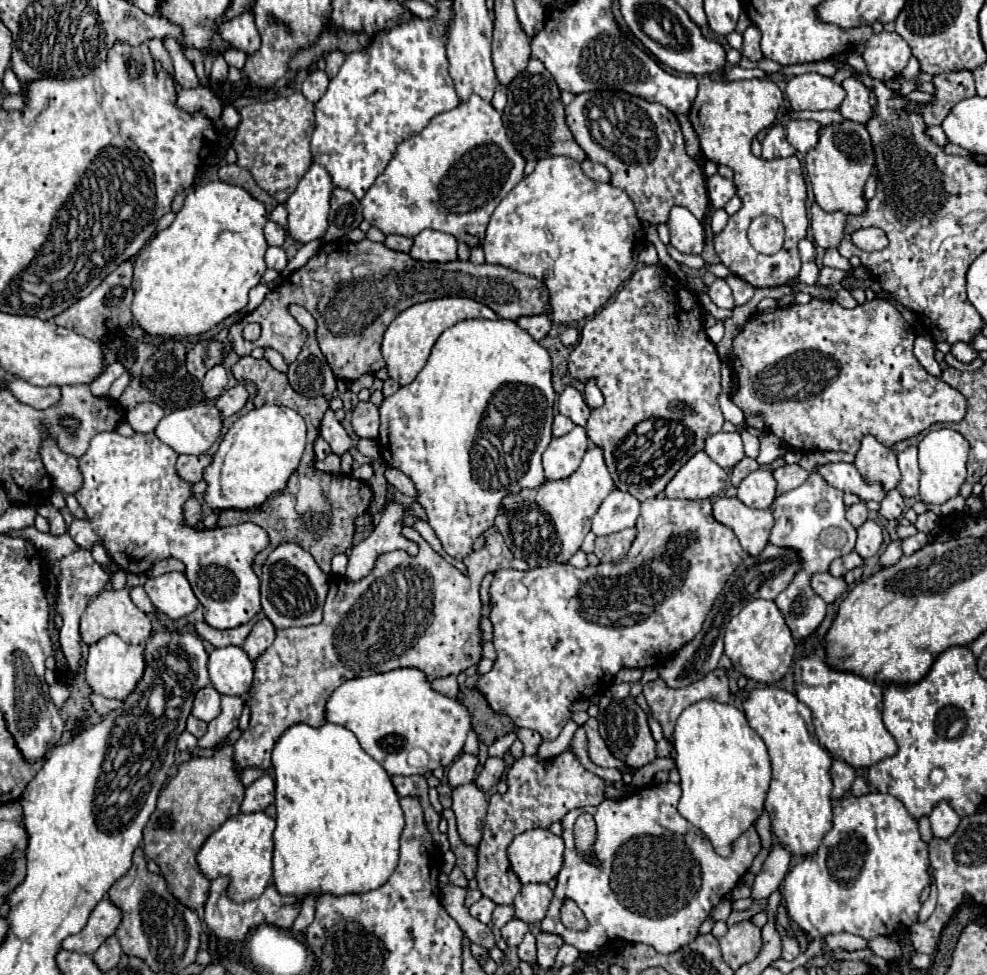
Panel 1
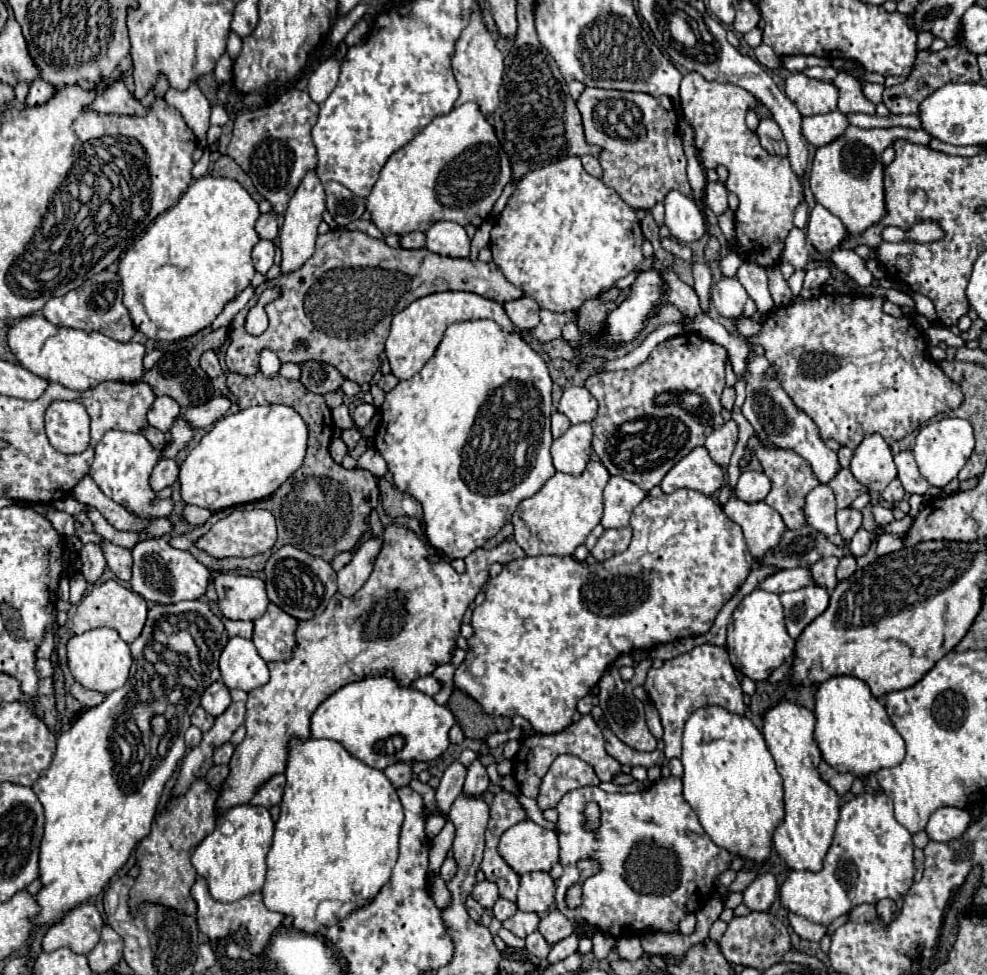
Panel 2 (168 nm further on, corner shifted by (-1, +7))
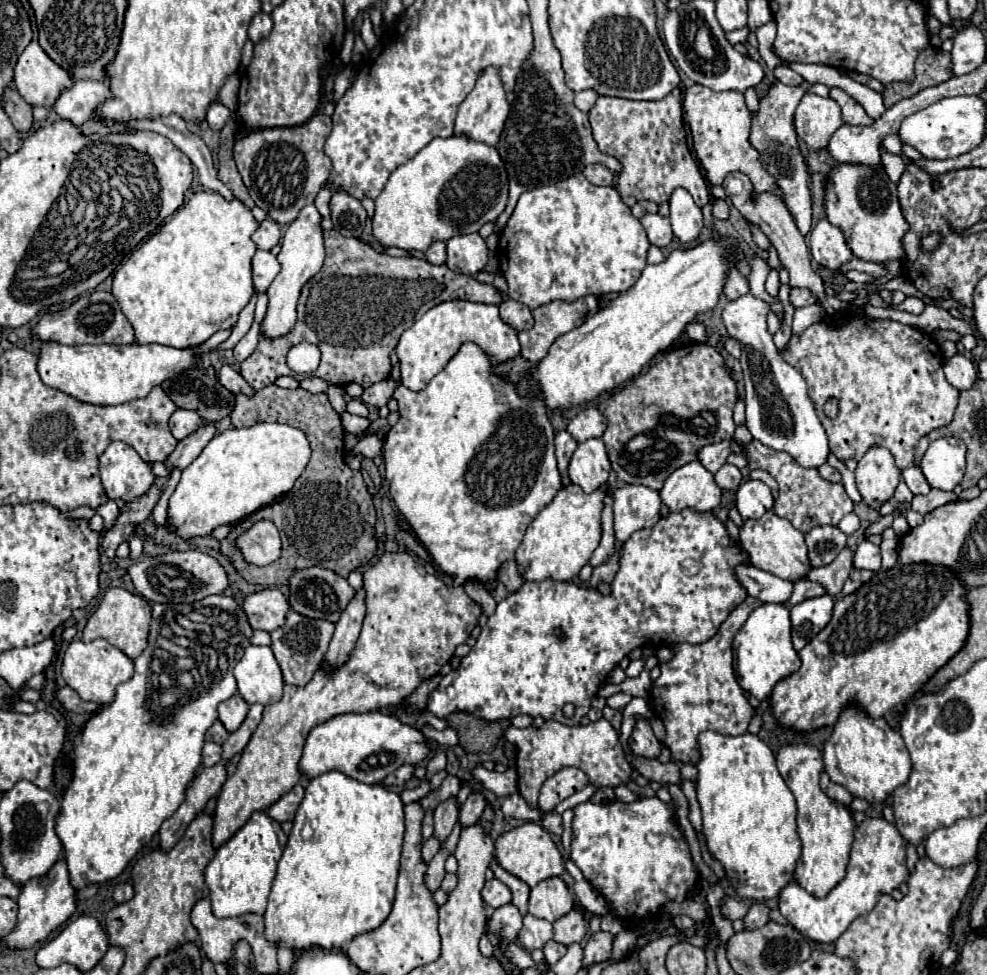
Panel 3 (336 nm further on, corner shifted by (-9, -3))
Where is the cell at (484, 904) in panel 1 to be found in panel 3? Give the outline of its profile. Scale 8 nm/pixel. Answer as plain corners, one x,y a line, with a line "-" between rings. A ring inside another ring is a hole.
499,879
485,881
481,895
483,895
483,901
487,905
491,905
493,909
497,909
497,907
501,907
505,903
511,903
511,891
509,891
509,887
505,883
501,883

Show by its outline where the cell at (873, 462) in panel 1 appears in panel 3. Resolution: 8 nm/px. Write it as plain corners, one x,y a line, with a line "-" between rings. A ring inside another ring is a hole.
871,447
857,463
855,481
857,489
871,509
879,509
893,497
901,471
895,467
893,455
885,447

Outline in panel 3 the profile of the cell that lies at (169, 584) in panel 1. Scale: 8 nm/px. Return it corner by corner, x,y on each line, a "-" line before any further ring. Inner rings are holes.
197,549
169,551
163,555
143,559
139,563
129,565
127,573
133,579
137,593
153,603
193,603
209,595
223,593
229,585
223,565
215,557

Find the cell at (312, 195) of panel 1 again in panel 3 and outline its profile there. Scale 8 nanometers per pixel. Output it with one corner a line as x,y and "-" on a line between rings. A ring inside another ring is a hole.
307,205
301,209
299,217
289,225
281,239
281,251
277,255
277,261
281,265
279,275
273,279
273,283
267,289
267,313
259,325
259,333
265,339
279,339
285,337
297,323
295,307
301,293
301,287
319,273
323,265
325,249
323,249
323,229
321,229
321,215
315,205

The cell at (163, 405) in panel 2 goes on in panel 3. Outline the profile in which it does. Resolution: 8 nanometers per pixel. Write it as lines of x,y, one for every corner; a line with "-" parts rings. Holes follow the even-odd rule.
177,409
169,421
169,429
171,429
173,437
179,441
185,439
187,435
195,433
201,425
205,425
205,421
195,411
187,411
187,409

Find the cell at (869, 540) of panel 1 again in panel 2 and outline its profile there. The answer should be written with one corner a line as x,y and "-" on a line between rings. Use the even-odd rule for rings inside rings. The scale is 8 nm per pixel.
859,529
853,539
849,541
849,549
853,551
853,555
857,557
863,557
869,549
871,549
871,533
865,531
865,529

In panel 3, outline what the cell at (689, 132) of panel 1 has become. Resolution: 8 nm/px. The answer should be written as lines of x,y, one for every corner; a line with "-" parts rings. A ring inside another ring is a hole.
735,275
735,277
731,277
731,279
727,281
727,285
725,285
725,291
723,291
723,293
727,295
727,299
729,299
729,301
739,299
741,295
749,293
749,283
747,283
741,275

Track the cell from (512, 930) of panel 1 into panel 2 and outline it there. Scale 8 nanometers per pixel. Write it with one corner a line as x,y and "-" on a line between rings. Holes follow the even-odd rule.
517,911
513,917
503,921
503,927
521,939
525,939
529,933
533,933
537,929
537,925
539,925
539,915
537,913
525,913
525,911

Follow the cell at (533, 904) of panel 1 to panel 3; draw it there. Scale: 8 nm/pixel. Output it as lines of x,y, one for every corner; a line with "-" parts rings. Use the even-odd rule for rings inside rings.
561,877
537,883
529,895
529,913
547,921
557,921
573,909
573,895

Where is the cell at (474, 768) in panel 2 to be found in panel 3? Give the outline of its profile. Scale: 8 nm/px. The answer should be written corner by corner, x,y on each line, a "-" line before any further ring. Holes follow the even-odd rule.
477,791
469,793
467,801
459,809
459,823
461,823
461,827
465,829
469,825
475,825
479,821
479,817
481,817
483,809
485,809
485,797
481,793
477,793

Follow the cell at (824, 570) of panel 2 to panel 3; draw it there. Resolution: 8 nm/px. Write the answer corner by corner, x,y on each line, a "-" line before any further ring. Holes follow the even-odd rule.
801,579
793,585
793,595
783,603
787,609
791,609
793,605
801,603
803,599
811,599
811,597
819,597
825,595
825,589
819,583
813,583
809,579

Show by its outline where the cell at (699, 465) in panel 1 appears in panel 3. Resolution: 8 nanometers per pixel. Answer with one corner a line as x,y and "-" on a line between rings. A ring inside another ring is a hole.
691,461
665,479
659,497
671,513
683,509
705,513
719,507
721,489
717,487
713,473
709,473
699,461

